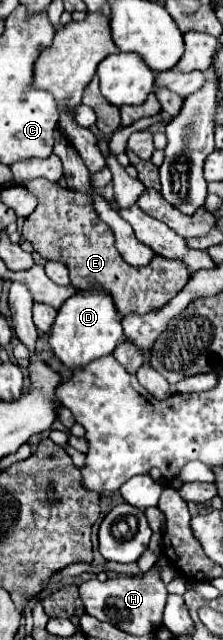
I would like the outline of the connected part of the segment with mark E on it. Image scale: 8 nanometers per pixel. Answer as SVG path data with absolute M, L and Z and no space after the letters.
M32 179L26 189L38 197L38 207L30 213L22 227L22 237L34 245L46 261L62 261L68 271L72 285L82 291L92 287L112 295L118 313L148 313L150 309L162 307L170 301L188 281L190 269L184 261L172 261L156 255L144 267L132 267L114 247L112 231L98 219L90 199L84 193L70 191L48 179Z

